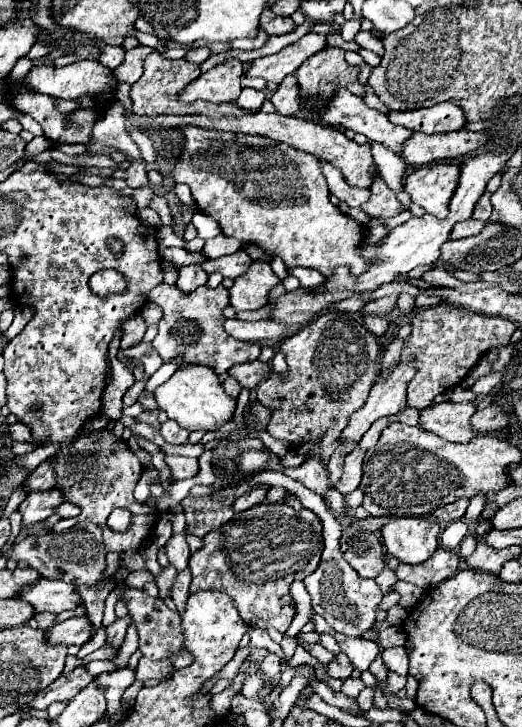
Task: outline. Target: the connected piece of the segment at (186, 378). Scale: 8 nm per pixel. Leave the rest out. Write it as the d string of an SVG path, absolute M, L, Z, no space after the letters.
M204 365L178 369L166 383L162 383L154 391L154 397L158 401L158 407L188 431L220 431L222 425L232 421L232 413L236 409L236 399L224 391L222 381L214 373L214 369Z

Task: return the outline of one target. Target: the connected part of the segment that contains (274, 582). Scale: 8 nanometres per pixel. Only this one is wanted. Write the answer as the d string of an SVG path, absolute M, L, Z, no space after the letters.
M260 503L242 513L236 513L232 521L204 535L202 541L204 545L190 555L190 571L192 571L190 593L200 589L226 591L230 597L234 597L242 619L250 627L260 627L260 629L274 627L280 633L286 633L296 613L294 601L288 593L290 583L294 579L304 579L306 575L316 571L320 563L324 543L322 543L322 521L318 519L318 515L314 515L310 509L296 511L286 503Z

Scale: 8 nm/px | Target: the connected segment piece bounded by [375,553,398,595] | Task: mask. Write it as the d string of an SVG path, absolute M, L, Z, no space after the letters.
M386 553L385 566L383 572L375 579L375 581L377 585L380 587L383 595L388 594L398 581L395 572L388 567L387 553Z

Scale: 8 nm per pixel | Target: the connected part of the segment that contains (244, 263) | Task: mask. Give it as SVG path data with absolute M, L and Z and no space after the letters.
M236 251L236 253L232 253L232 255L226 255L226 257L220 257L220 259L202 263L202 269L204 269L206 273L218 271L218 273L222 273L224 277L234 279L234 277L246 273L250 265L252 265L250 255L248 255L246 251Z

